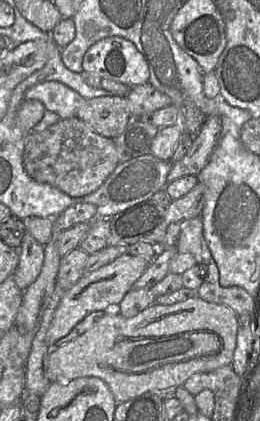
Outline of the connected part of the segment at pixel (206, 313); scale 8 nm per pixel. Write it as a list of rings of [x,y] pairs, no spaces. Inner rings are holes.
[[[197,295],[172,305],[159,305],[154,303],[132,318],[125,318],[116,311],[106,311],[105,315],[95,321],[93,326],[81,336],[57,348],[50,348],[47,356],[46,374],[50,382],[59,383],[68,383],[73,379],[81,377],[98,377],[108,385],[116,403],[120,404],[146,392],[159,392],[160,390],[167,388],[177,388],[179,386],[183,386],[186,380],[195,373],[206,373],[223,366],[232,365],[234,351],[236,348],[237,330],[238,316],[231,308],[222,304],[207,302],[202,300]]]

